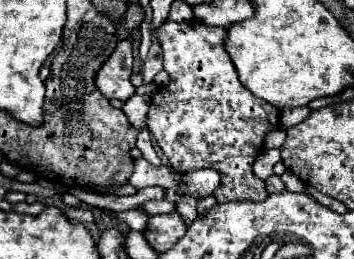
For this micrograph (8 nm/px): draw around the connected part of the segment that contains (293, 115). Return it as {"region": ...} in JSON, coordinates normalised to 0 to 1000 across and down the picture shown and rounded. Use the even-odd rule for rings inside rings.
{"region":[[[847,409],[847,417],[808,417],[791,432],[791,463],[797,463],[797,502],[814,502],[825,486],[836,486],[842,471],[853,471],[864,448],[876,440],[870,409]]]}

